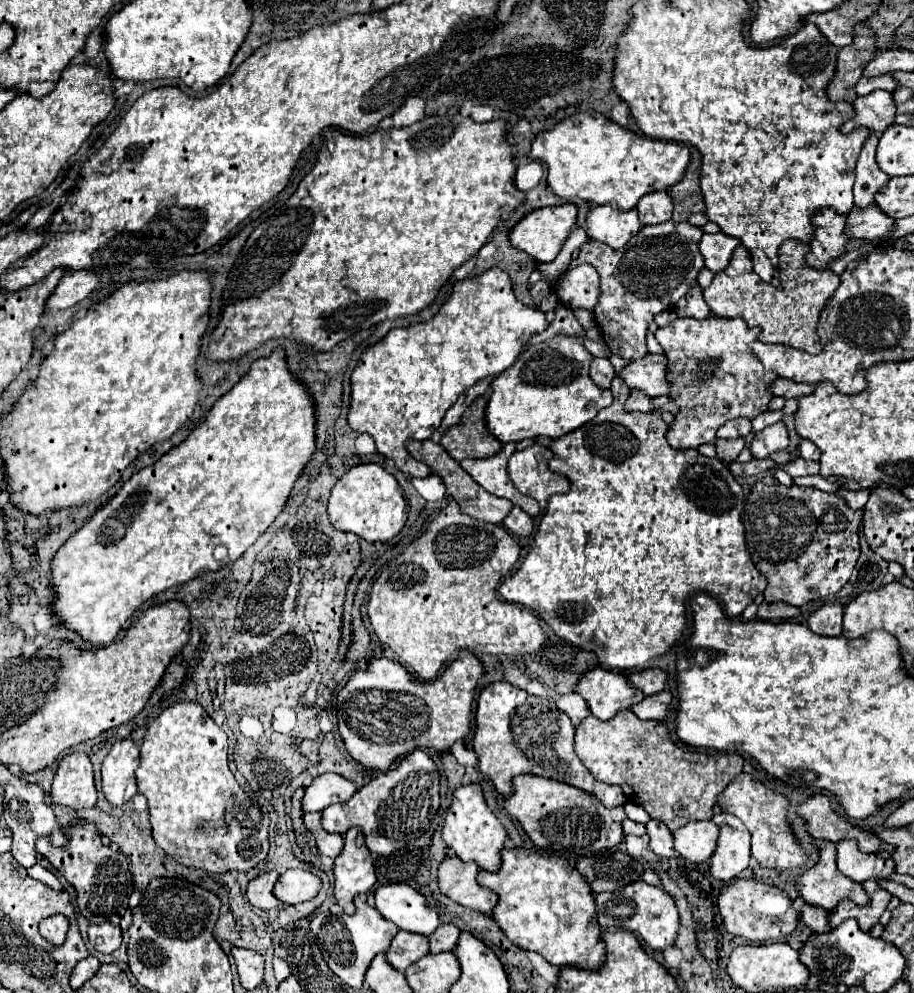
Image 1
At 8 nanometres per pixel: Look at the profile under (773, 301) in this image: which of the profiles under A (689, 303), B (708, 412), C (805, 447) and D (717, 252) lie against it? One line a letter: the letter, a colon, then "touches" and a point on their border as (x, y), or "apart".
A: touches (705, 302)
B: touches (744, 322)
C: apart
D: touches (727, 264)

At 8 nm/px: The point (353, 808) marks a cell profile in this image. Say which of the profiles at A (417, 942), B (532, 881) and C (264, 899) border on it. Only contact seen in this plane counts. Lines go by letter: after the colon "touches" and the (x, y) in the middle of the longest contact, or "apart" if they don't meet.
A: apart
B: apart
C: apart

